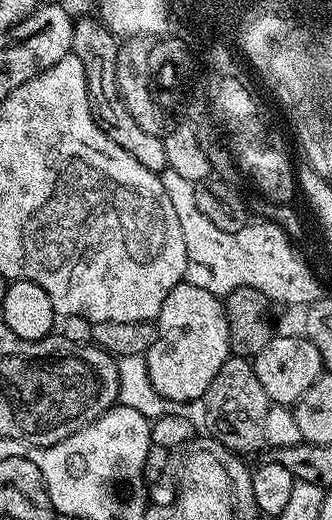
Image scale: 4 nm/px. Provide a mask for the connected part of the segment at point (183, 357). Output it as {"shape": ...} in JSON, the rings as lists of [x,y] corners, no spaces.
{"shape":[[[182,282],[166,294],[166,302],[162,302],[162,310],[154,323],[157,338],[146,353],[154,390],[158,390],[166,402],[199,401],[230,355],[223,299],[210,294],[210,290],[202,290],[202,286]]]}

